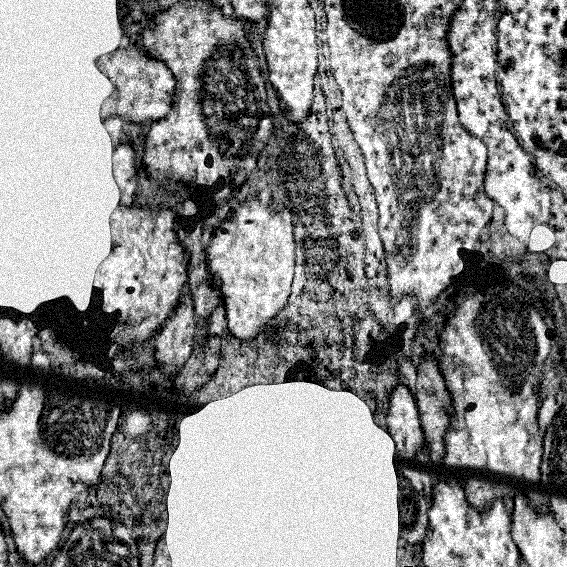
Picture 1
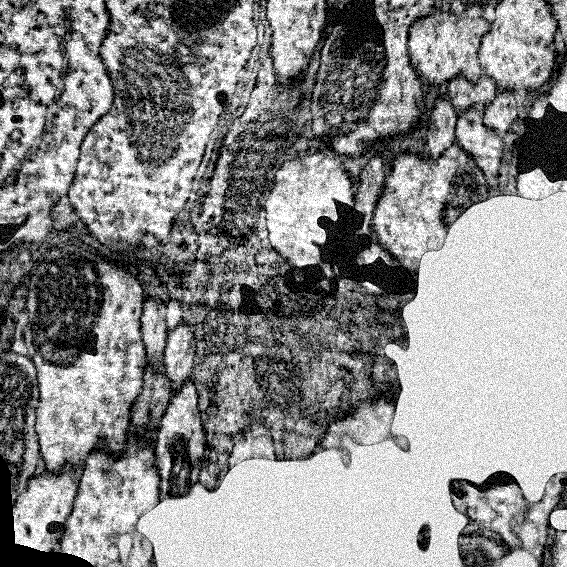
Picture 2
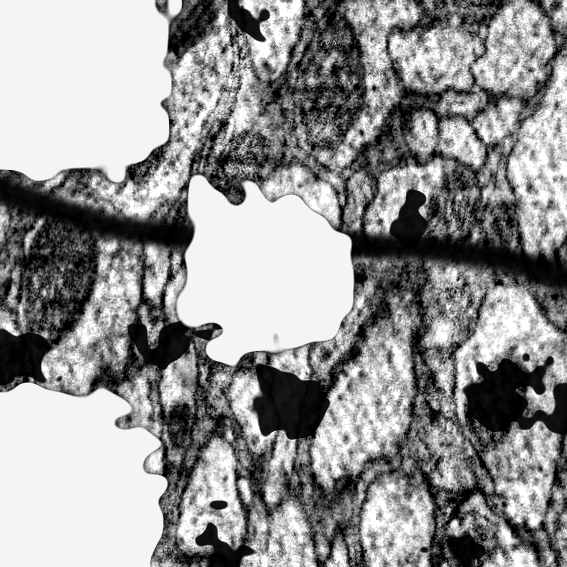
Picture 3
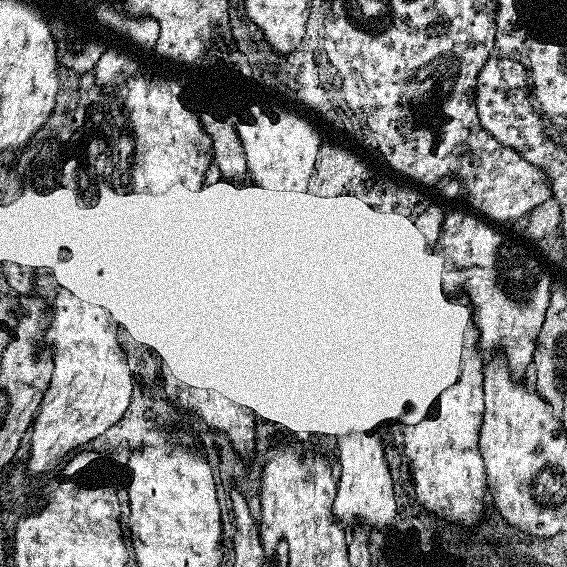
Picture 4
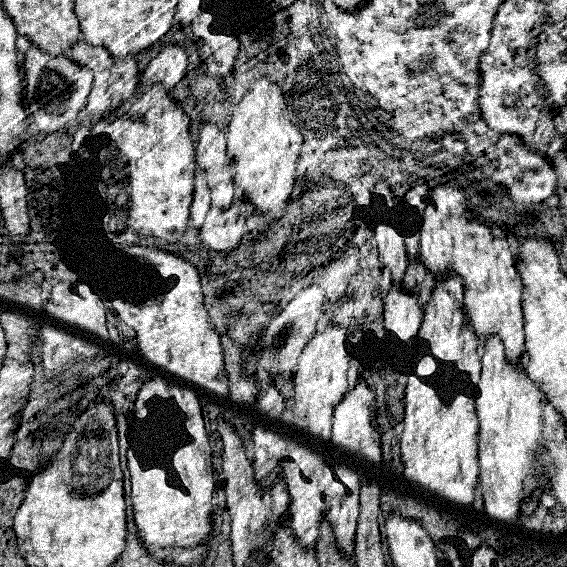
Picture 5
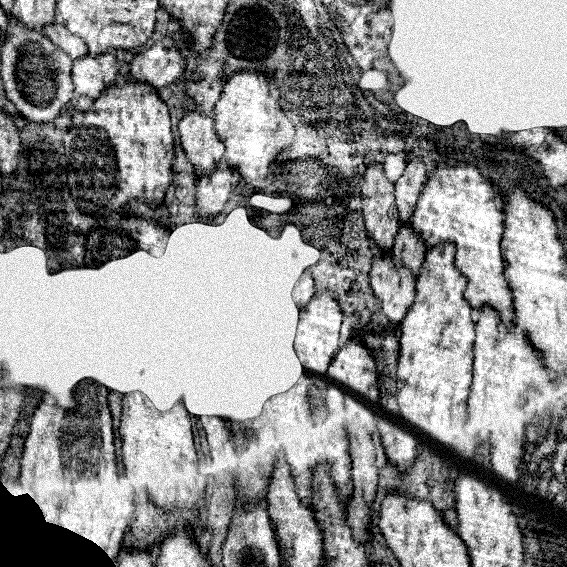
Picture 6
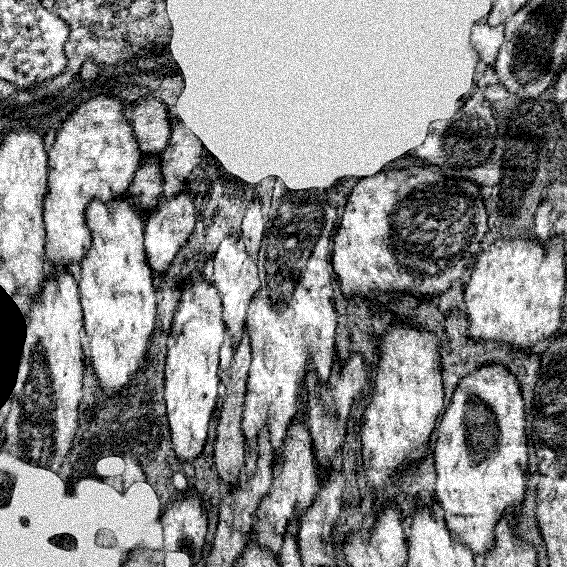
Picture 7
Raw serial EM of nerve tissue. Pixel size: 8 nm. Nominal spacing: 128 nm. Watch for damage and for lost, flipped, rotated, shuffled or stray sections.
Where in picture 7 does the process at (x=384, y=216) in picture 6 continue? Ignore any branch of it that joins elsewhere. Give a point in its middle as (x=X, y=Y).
(x=182, y=154)

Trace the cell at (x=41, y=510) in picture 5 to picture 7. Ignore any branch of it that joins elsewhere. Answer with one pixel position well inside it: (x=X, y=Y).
(x=481, y=459)

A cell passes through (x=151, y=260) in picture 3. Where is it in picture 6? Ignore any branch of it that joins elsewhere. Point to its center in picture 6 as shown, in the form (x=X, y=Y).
(x=408, y=188)

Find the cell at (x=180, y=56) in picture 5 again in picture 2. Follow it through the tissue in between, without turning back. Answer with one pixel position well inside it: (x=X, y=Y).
(x=441, y=122)

